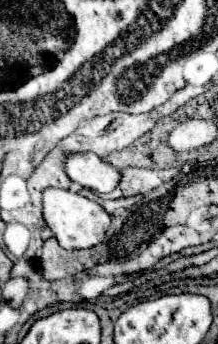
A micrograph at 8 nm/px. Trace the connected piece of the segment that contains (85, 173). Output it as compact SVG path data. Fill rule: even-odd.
M95 153L71 155L65 163L65 171L71 181L97 193L111 193L121 181L121 171L101 161Z

